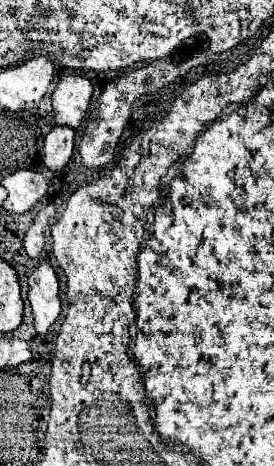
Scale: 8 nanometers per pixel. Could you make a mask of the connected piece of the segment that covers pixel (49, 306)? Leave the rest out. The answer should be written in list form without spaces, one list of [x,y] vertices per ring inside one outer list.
[[[48,261],[40,263],[36,271],[28,277],[28,285],[28,301],[34,315],[34,327],[38,333],[46,333],[60,315],[58,277],[52,265]]]

